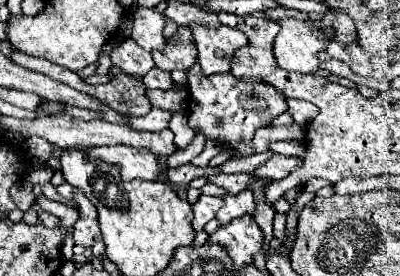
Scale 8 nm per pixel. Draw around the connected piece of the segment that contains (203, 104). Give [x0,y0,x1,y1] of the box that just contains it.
[186,65,288,147]

